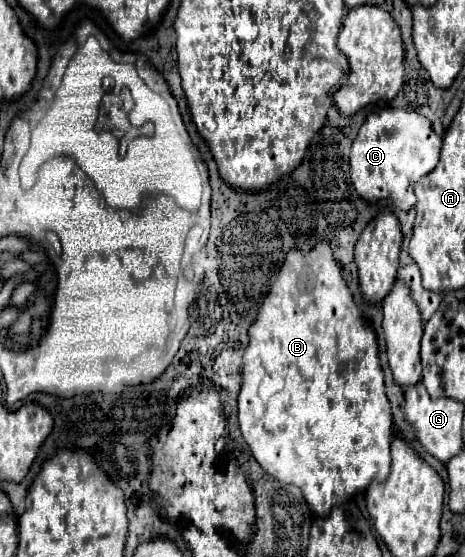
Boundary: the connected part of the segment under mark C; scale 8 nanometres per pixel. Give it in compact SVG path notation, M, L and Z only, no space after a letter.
M384 109L380 113L368 115L364 125L360 127L356 139L352 141L350 149L350 177L352 183L358 191L358 195L366 203L376 203L380 199L390 199L398 209L410 211L416 205L416 195L414 195L414 183L428 175L440 161L440 151L442 151L442 139L434 133L430 121L414 111L398 111L398 109Z

